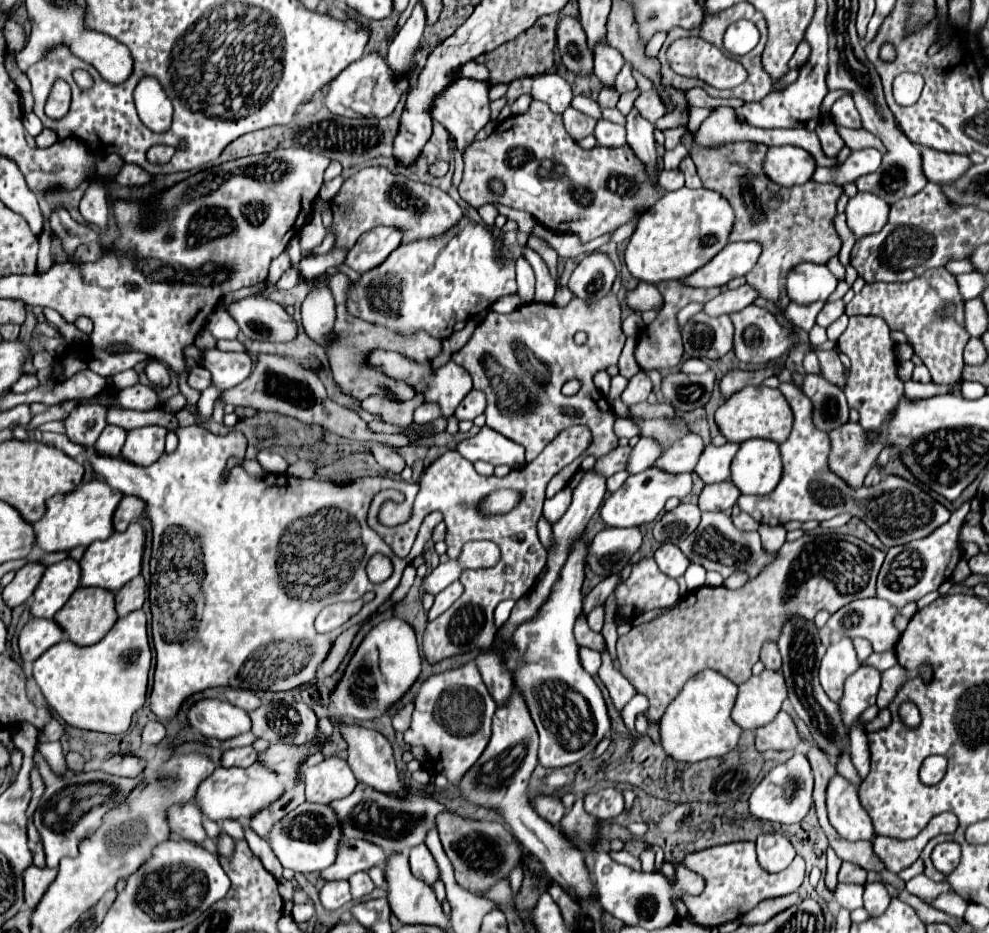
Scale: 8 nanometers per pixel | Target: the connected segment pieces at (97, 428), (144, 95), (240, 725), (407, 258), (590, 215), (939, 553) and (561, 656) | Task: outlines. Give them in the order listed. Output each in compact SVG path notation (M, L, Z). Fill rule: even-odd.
M103 405L75 407L65 419L65 435L79 445L93 447L103 427L107 425L105 417L107 417L107 409Z
M143 77L135 91L135 107L141 117L141 121L151 129L151 131L167 131L171 127L171 117L173 117L173 105L167 99L161 83L155 77Z
M221 699L197 701L189 711L189 723L201 735L215 737L219 741L251 731L249 713Z
M463 217L449 233L401 245L383 265L367 271L357 285L351 285L347 311L367 323L393 329L393 333L401 337L425 331L443 341L451 335L457 321L467 321L485 307L489 309L499 297L517 293L515 259L511 251L503 247L507 263L499 267L493 247L493 233Z
M533 101L527 113L511 115L505 121L501 121L487 139L475 141L465 151L463 161L465 171L458 192L470 206L478 209L488 203L500 203L513 209L521 209L531 215L537 215L537 221L553 231L575 233L581 239L581 243L589 243L595 237L621 227L631 217L635 217L643 209L643 205L651 207L663 195L661 187L657 187L655 191L655 185L645 175L643 163L635 157L629 145L617 149L599 145L589 151L579 149L579 145L571 141L569 133L565 131L561 115L551 113L551 109L541 101ZM495 179L503 183L505 187L503 193L491 191L489 185Z
M969 503L953 511L951 519L939 529L935 529L929 537L923 537L919 541L909 541L907 545L891 547L877 577L877 597L889 601L897 609L903 609L907 603L919 601L923 595L937 591L937 587L951 577L955 565L963 557L959 545L959 529L963 527L967 513L969 513Z
M577 541L549 601L541 607L541 613L533 621L515 631L511 639L513 649L507 647L503 653L507 667L513 673L513 681L523 691L531 717L537 725L541 737L539 763L543 767L565 767L583 759L611 729L611 719L601 689L581 667L577 655L579 645L573 637L573 623L581 613L579 589L585 577L585 555L587 545Z

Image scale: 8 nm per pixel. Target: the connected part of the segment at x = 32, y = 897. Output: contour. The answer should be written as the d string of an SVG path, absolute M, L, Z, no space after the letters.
M31 865L25 873L25 903L29 905L29 909L35 909L35 905L39 905L39 901L43 899L43 893L49 889L49 885L55 881L57 877L57 869L49 869L49 867L35 867Z

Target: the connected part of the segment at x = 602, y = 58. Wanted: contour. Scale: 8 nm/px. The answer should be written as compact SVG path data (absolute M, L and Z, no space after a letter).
M609 45L595 49L595 77L603 83L603 87L615 89L615 79L623 65L625 59L617 49Z

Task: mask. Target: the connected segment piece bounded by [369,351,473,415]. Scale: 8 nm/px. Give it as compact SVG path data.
M375 351L371 353L369 357L369 363L375 365L375 367L381 367L385 375L389 377L395 377L395 379L403 379L407 381L409 385L415 387L417 393L425 393L425 401L437 401L441 405L441 411L443 415L449 415L449 413L455 413L457 405L463 401L463 397L473 389L473 381L471 381L471 375L461 367L461 365L455 365L453 361L449 361L447 365L439 367L437 371L431 371L431 365L425 363L425 365L419 365L419 363L413 363L413 361L407 361L405 357L401 357L399 353L389 353L389 351Z

